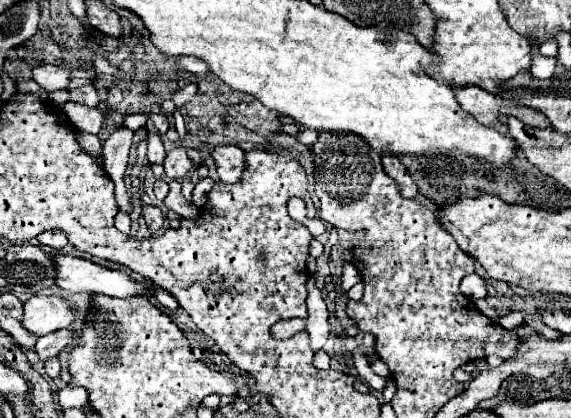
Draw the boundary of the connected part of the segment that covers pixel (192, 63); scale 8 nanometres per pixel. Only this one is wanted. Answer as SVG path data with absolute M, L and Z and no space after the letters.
M181 57L179 63L177 63L177 69L179 71L189 71L193 75L205 75L205 73L209 73L209 65L203 63L197 57Z

